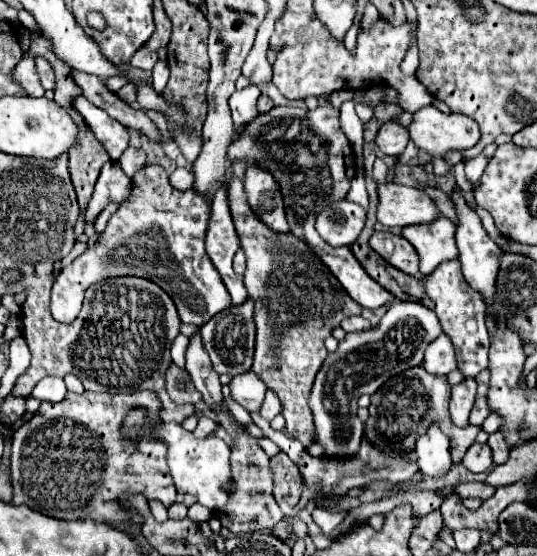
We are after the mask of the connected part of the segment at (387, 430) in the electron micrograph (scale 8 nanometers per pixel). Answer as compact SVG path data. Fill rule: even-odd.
M412 367L390 381L386 381L374 395L370 403L370 417L366 421L366 437L380 449L386 451L408 451L414 449L416 439L424 433L426 425L440 423L442 431L450 437L450 449L452 449L452 461L460 463L466 449L474 443L476 435L482 431L482 425L472 427L456 427L452 425L450 413L448 413L448 399L450 399L450 383L446 377L440 375L428 375L424 367Z

